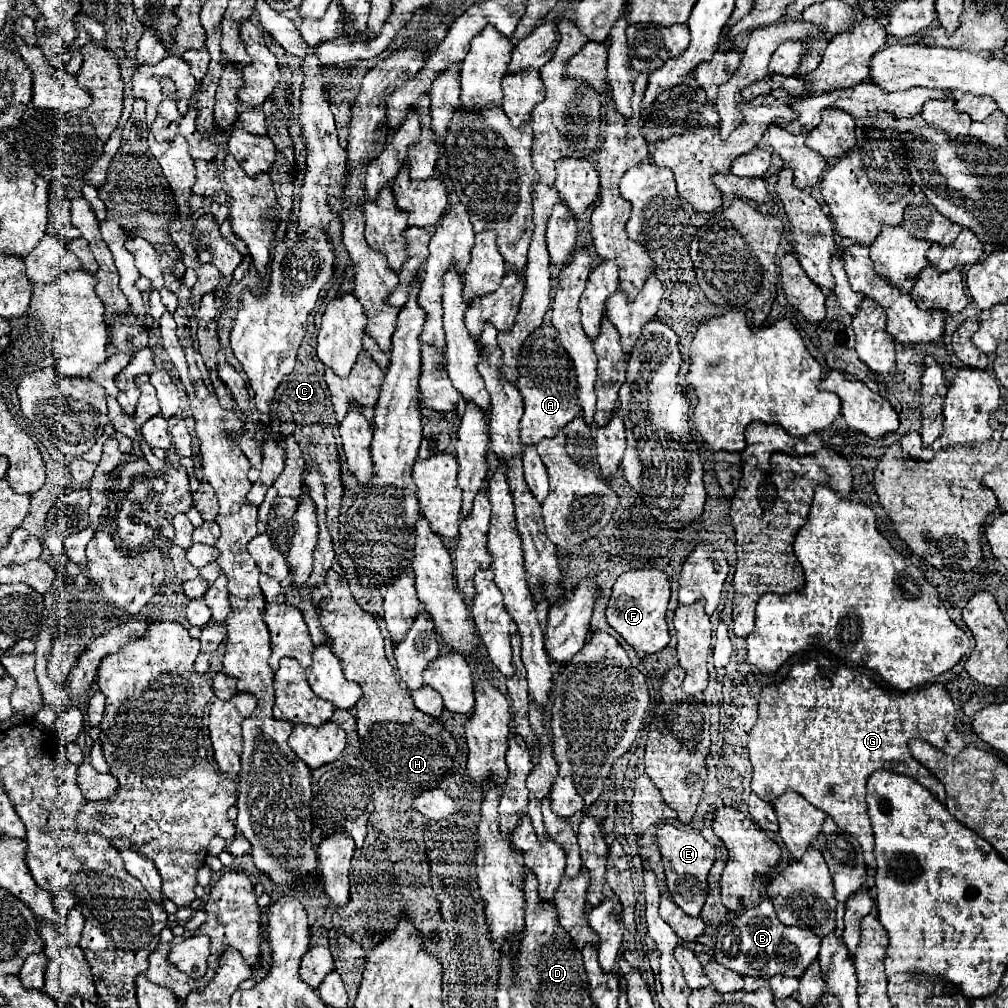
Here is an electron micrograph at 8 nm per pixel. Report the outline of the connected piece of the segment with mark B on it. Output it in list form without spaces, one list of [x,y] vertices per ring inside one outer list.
[[[763,900],[759,906],[747,910],[745,914],[725,920],[717,926],[717,946],[715,960],[725,968],[731,968],[743,976],[775,976],[785,974],[801,978],[805,968],[817,960],[821,948],[821,938],[809,930],[797,926],[785,926],[779,922],[771,900]]]

